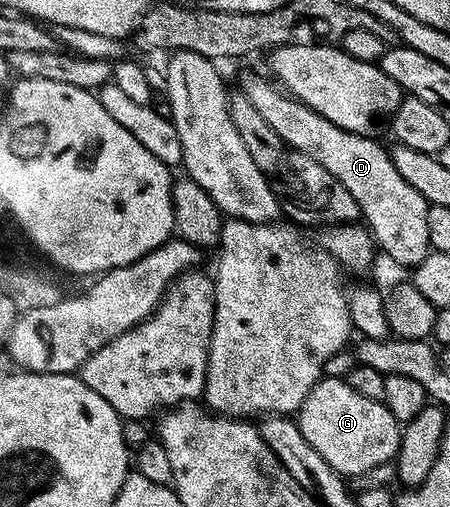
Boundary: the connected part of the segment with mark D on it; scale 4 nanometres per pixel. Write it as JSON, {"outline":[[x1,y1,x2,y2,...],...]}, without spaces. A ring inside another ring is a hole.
{"outline":[[244,74,238,82,238,89,246,96,246,100,250,100,250,104,254,104,256,111,266,119,266,124,270,124,270,128,274,128,274,132,278,132,285,147,301,150,306,156,318,160,318,164,322,164,322,168,326,168,326,172,333,174,338,180,338,184,342,184,342,188,346,188,346,192,350,192,350,196,354,196,354,204,358,204,363,225,371,234,379,253,381,250,390,261,397,262,400,266,408,266,407,268,415,268,418,264,422,264,422,260,426,260,426,256,432,250,430,228,426,225,430,204,424,199,422,192,418,192,418,188,414,188,412,185,406,184,406,180,402,180,402,176,394,168,389,151,383,150,375,142,375,137,367,134,355,134,338,128,338,124,330,124,330,120,326,120,326,116,318,116,318,112,314,112,309,106,293,98,291,94,278,88,277,83,271,77,263,78,260,74]]}

